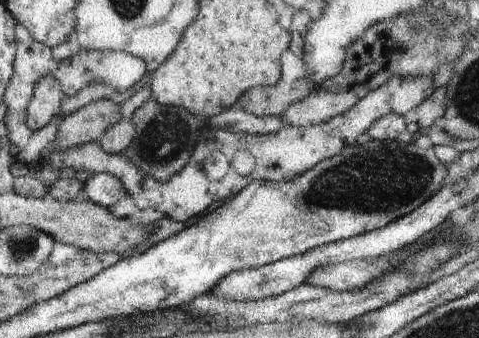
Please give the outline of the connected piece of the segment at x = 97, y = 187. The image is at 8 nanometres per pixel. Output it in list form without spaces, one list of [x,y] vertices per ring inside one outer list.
[[[98,173],[93,174],[83,183],[81,195],[85,197],[85,201],[91,201],[91,203],[97,203],[103,207],[111,207],[113,203],[127,197],[128,193],[117,177],[108,173]]]

